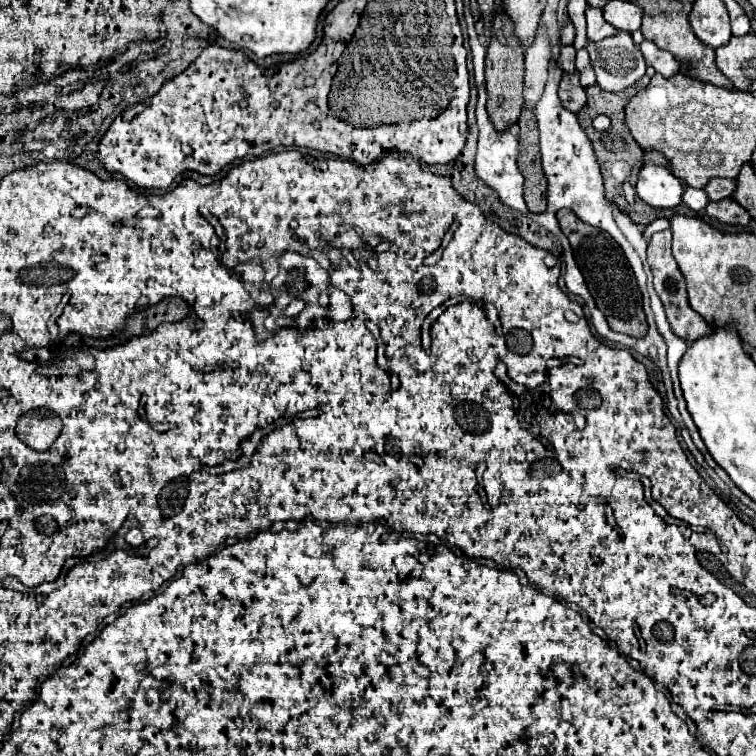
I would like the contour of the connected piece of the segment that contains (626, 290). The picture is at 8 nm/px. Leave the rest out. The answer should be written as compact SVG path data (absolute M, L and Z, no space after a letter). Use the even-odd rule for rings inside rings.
M560 209L556 213L556 217L560 221L560 229L570 239L570 245L574 249L574 259L576 259L582 275L586 277L588 289L594 295L598 309L604 311L610 329L632 335L632 337L644 337L648 333L648 323L646 323L646 315L642 309L642 295L636 287L634 271L632 271L628 259L624 257L620 245L606 231L580 221L570 209ZM614 283L620 283L620 287Z

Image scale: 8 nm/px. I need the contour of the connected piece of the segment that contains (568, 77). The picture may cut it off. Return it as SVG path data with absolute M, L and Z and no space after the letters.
M578 71L564 73L562 83L560 83L560 91L558 91L560 99L562 99L562 105L566 109L570 109L572 113L578 113L586 105L586 91L580 85L578 79L580 79Z

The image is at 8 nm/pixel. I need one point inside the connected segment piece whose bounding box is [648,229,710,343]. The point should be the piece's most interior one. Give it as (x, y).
(669, 282)

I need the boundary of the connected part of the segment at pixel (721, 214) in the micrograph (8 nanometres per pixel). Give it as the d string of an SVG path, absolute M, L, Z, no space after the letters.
M722 199L722 201L710 201L706 205L706 213L722 223L728 223L728 225L748 225L750 221L750 215L748 211L736 203L734 199Z

